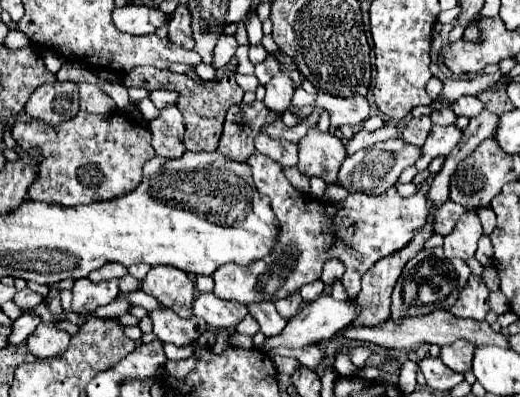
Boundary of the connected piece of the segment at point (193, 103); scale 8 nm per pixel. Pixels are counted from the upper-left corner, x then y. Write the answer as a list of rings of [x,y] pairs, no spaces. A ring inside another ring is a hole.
[[[138,66],[134,70],[128,70],[122,76],[122,84],[124,86],[134,86],[134,88],[144,88],[148,92],[164,88],[164,90],[176,90],[178,92],[178,110],[184,116],[184,124],[186,124],[186,136],[184,136],[184,146],[190,152],[212,152],[218,146],[220,134],[222,134],[222,124],[224,124],[224,114],[228,112],[230,106],[240,104],[244,90],[236,84],[234,80],[234,72],[226,72],[220,82],[216,84],[216,88],[206,88],[200,82],[192,80],[186,74],[176,74],[170,70],[158,70],[158,68],[150,68],[150,66]]]

